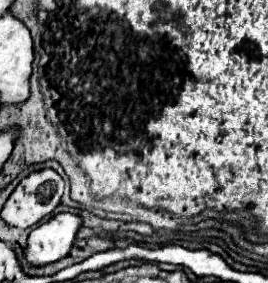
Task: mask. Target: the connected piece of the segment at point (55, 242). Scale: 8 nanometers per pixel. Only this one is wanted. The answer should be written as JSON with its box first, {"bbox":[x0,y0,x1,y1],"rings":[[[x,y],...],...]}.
{"bbox":[28,212,80,266],"rings":[[[60,212],[48,222],[36,226],[28,236],[28,262],[32,262],[34,266],[44,266],[64,258],[70,252],[80,228],[80,216],[74,212]]]}

